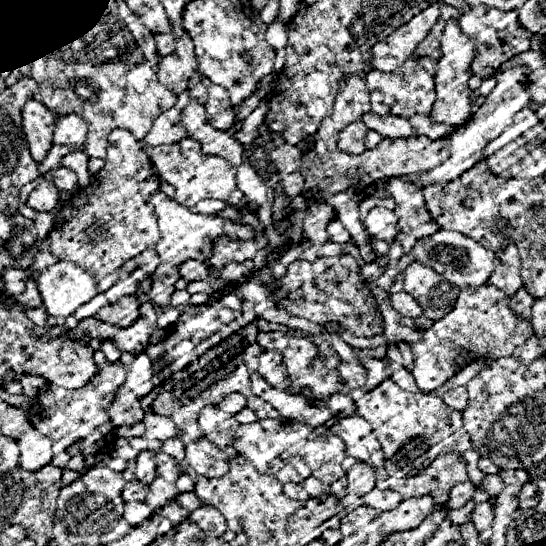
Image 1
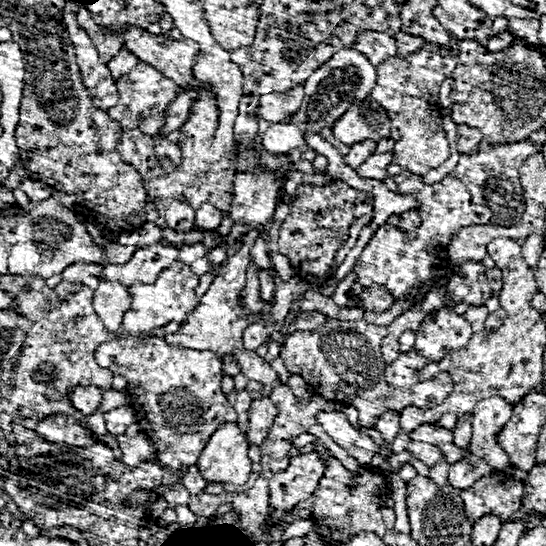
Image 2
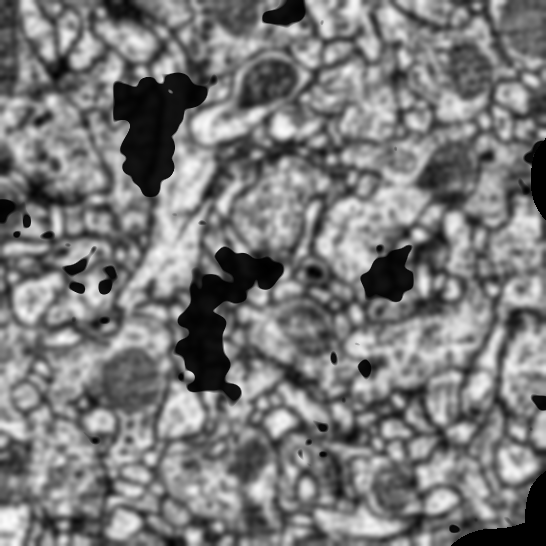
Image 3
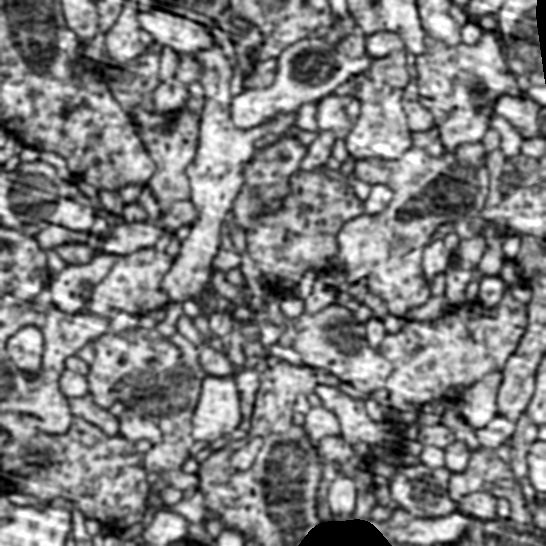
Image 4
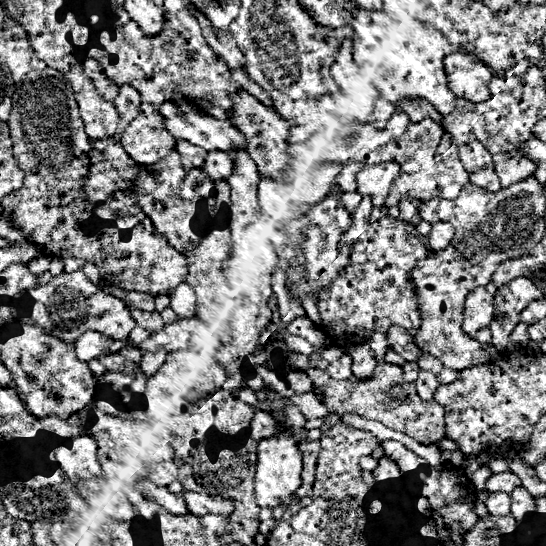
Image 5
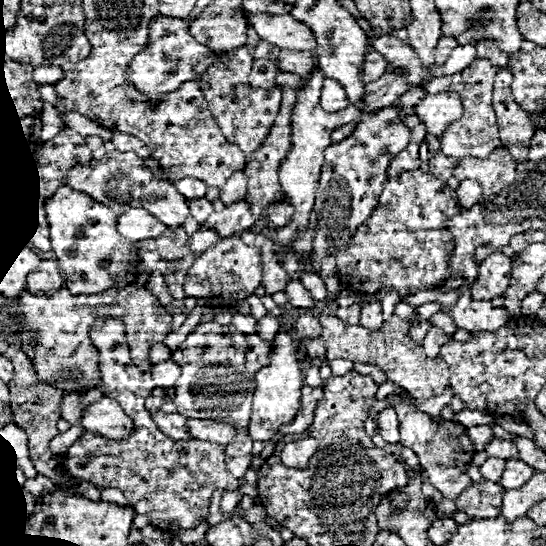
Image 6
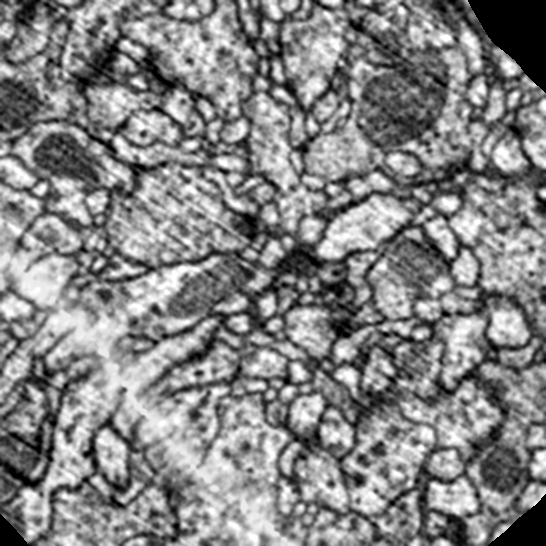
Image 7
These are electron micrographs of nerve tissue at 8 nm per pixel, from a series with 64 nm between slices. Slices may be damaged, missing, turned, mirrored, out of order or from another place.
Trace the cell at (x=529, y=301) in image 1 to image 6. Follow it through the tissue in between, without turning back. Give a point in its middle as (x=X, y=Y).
(x=487, y=50)

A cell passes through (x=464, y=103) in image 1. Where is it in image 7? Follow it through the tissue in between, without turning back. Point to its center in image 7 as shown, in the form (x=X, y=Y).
(x=111, y=451)

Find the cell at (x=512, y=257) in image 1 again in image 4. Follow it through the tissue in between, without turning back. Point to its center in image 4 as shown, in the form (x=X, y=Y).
(x=354, y=45)

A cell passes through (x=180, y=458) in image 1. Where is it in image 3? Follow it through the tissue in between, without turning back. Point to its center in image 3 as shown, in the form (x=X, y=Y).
(x=442, y=335)

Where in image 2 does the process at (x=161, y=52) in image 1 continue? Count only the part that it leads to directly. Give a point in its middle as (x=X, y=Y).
(x=1, y=300)

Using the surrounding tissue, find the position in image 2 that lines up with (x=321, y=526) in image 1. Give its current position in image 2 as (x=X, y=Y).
(x=537, y=309)

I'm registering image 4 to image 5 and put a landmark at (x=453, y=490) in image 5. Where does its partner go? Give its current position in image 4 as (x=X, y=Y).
(x=390, y=439)

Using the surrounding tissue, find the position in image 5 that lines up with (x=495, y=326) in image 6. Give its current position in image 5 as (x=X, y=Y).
(x=485, y=362)

